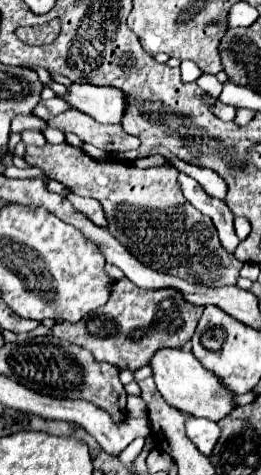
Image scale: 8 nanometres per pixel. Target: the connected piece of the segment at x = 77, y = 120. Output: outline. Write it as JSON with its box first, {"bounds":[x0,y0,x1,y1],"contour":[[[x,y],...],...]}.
{"bounds":[48,109,140,153],"contour":[[[72,109],[52,117],[48,125],[64,133],[72,131],[84,143],[90,143],[106,153],[124,153],[124,151],[140,147],[140,139],[124,133],[122,125],[102,125],[88,119],[88,115],[80,115],[80,111],[72,111]]]}

